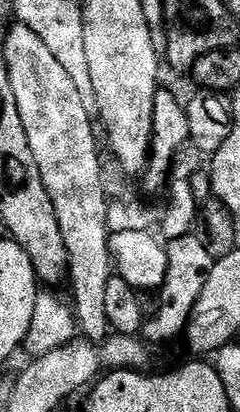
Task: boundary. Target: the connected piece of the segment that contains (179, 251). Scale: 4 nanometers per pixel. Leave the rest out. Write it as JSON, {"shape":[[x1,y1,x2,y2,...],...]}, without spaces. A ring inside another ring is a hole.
{"shape":[[195,234,177,237,168,241,168,268,166,278,159,289,159,306,153,316,146,319,142,325,142,337,148,342,163,342,176,335,179,336,189,322,195,302,198,301,206,282,209,280,210,270,214,266,214,258,204,241]]}

